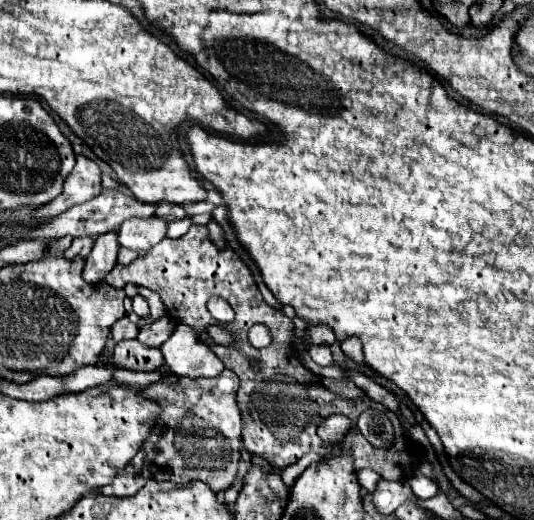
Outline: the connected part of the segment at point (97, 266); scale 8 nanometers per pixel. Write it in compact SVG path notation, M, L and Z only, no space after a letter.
M113 232L97 236L93 250L85 260L83 280L87 284L101 284L103 278L117 264L117 252L119 252L119 244L117 244L117 236Z

